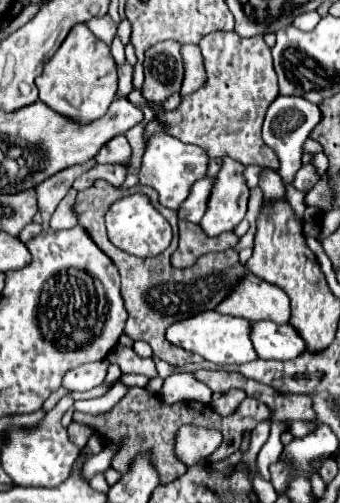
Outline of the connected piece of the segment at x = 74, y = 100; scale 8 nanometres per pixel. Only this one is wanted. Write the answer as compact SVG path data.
M76 24L58 52L36 78L40 100L54 112L70 118L76 124L86 124L100 118L116 96L116 64L110 48L96 38L86 24Z

